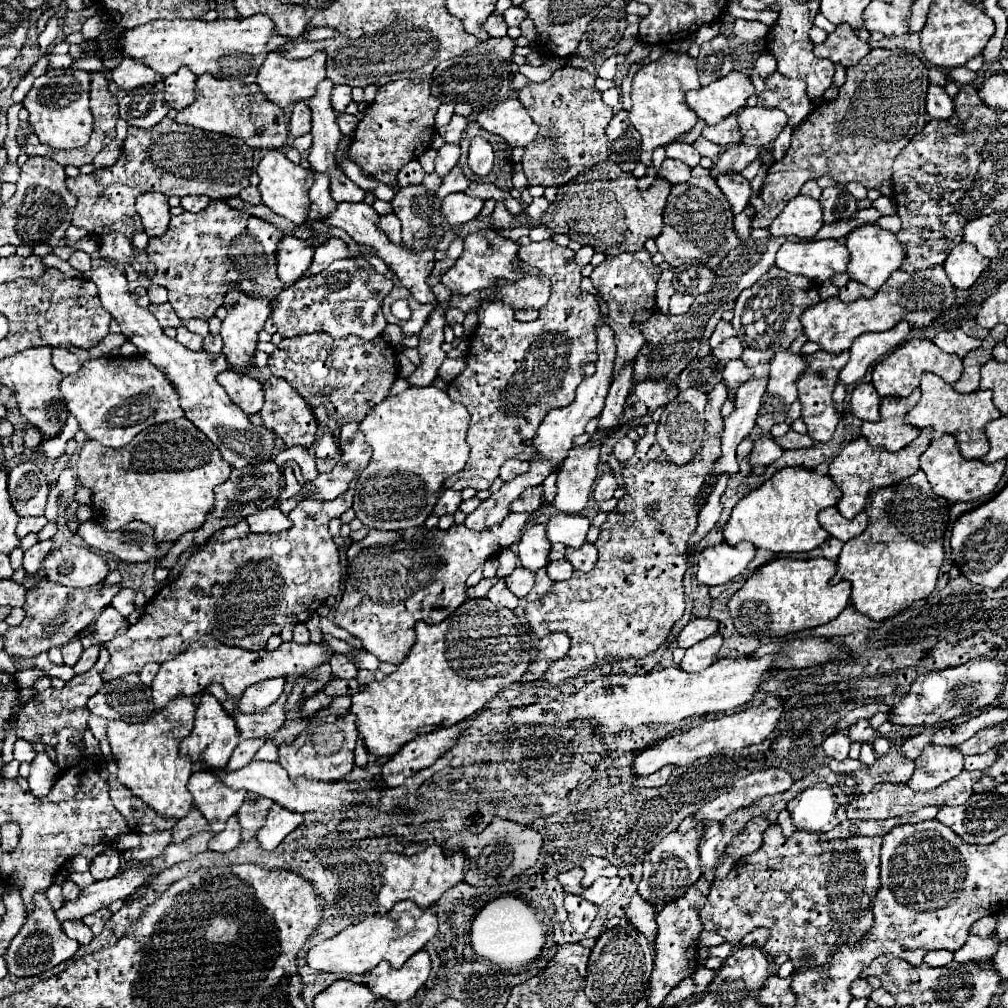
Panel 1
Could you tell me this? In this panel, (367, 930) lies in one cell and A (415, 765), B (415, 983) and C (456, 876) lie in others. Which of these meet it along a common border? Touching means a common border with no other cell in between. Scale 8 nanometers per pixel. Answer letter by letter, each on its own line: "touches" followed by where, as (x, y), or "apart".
A: apart
B: touches (395, 967)
C: touches (405, 900)

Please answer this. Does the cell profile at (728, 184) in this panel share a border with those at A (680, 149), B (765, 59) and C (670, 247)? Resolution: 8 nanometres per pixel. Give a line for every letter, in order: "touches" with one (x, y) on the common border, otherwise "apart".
A: apart
B: apart
C: touches (725, 196)

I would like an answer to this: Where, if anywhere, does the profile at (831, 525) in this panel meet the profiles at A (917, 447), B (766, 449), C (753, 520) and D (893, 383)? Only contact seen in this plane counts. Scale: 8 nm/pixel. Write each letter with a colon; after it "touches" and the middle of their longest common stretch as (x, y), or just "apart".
A: touches (847, 517)
B: apart
C: touches (820, 523)
D: apart

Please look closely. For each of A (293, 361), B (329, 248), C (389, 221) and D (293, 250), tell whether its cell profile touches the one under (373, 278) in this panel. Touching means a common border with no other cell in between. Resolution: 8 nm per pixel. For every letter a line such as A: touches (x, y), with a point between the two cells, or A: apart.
A: touches (332, 336)
B: touches (329, 265)
C: apart
D: touches (296, 280)

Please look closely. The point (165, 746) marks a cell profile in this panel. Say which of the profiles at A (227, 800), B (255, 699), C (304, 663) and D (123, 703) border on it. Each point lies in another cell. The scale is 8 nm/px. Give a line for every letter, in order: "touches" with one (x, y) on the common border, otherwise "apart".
A: touches (188, 788)
B: apart
C: touches (174, 699)
D: touches (133, 722)

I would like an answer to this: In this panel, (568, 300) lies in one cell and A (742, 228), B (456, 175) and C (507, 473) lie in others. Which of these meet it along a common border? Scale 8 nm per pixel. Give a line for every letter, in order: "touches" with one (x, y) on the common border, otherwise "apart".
A: apart
B: apart
C: touches (509, 459)

